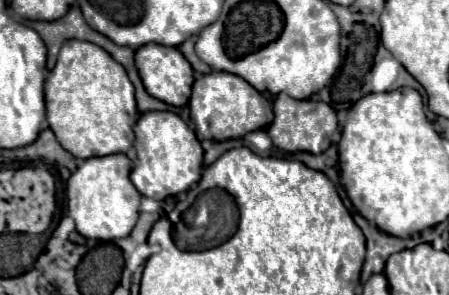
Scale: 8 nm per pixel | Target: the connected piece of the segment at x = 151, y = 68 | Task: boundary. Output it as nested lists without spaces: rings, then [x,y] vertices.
[[[148,43],[136,51],[136,67],[138,67],[138,73],[142,77],[146,91],[152,97],[156,97],[168,105],[174,105],[174,107],[182,107],[188,103],[190,89],[194,83],[194,73],[192,73],[190,63],[180,53],[180,49],[164,47],[158,43]]]

